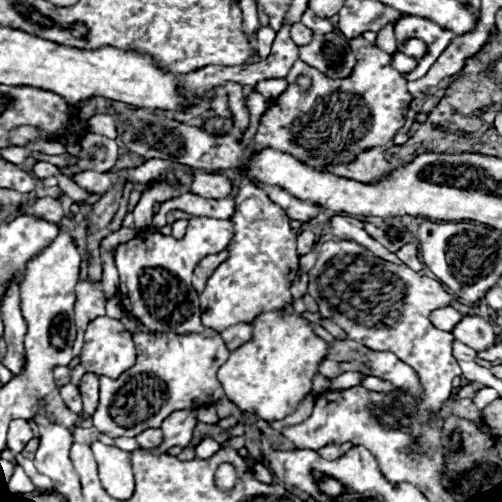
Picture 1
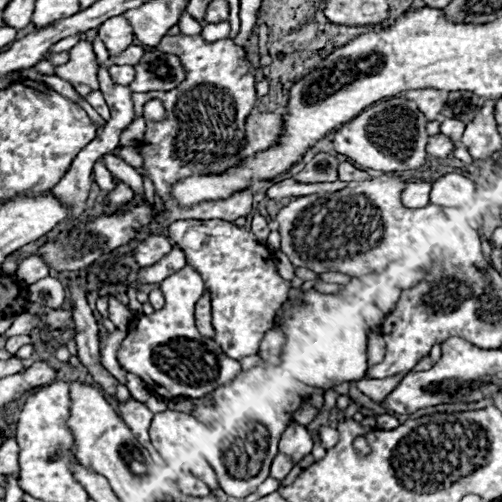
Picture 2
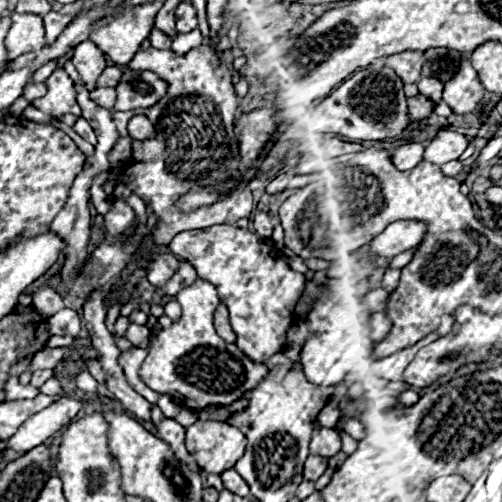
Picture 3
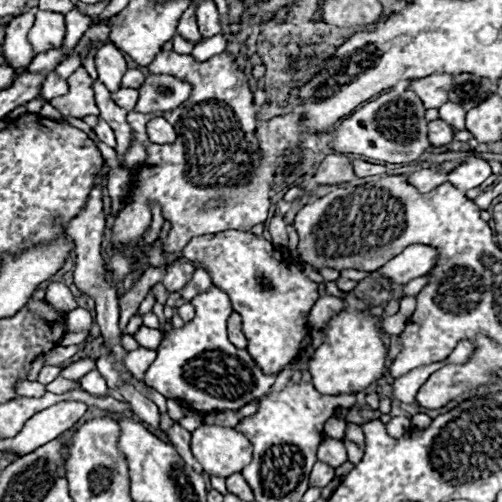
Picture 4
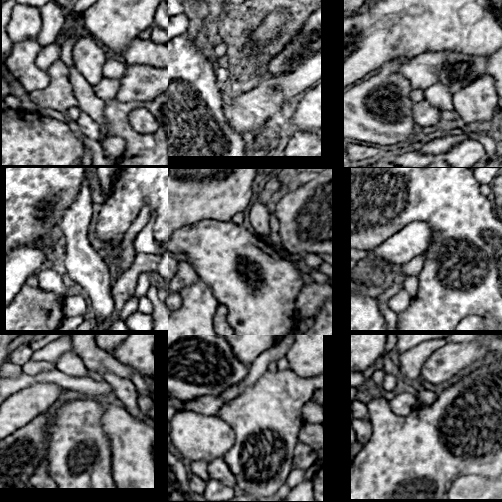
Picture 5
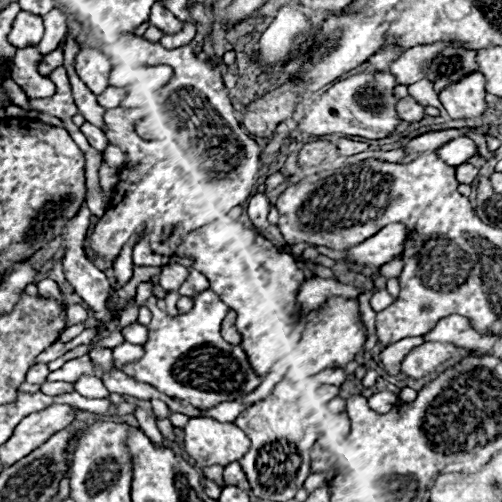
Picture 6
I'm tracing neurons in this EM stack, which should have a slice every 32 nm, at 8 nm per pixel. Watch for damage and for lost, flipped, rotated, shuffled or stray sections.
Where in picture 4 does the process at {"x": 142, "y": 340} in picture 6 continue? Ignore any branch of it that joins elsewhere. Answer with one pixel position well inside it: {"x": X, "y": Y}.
{"x": 149, "y": 339}

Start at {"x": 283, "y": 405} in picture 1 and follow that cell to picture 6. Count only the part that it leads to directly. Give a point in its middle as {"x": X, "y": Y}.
{"x": 332, "y": 340}

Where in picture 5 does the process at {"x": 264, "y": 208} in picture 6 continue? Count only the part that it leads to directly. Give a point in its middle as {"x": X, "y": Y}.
{"x": 259, "y": 215}

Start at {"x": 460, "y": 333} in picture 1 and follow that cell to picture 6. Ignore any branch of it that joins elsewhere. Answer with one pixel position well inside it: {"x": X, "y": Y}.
{"x": 460, "y": 151}

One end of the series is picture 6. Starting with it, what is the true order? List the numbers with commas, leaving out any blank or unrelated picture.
6, 5, 4, 3, 2, 1

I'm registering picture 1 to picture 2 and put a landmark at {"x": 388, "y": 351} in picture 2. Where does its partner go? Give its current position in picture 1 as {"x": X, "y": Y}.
{"x": 309, "y": 419}

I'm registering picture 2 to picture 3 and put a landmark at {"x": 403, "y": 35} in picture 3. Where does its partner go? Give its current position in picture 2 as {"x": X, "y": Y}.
{"x": 432, "y": 73}

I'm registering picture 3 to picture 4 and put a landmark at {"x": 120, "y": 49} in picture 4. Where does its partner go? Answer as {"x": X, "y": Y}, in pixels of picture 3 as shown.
{"x": 99, "y": 47}

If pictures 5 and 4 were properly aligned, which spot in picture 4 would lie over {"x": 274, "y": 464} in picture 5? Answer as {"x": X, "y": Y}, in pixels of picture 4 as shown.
{"x": 293, "y": 480}

